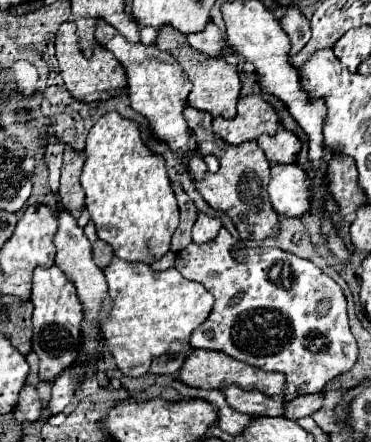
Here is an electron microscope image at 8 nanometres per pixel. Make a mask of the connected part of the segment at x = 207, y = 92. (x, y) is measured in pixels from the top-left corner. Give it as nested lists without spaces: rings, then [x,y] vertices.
[[[162,27],[158,31],[156,47],[164,49],[166,53],[172,53],[172,57],[182,65],[184,73],[188,75],[188,79],[194,83],[194,89],[192,89],[192,93],[188,97],[188,103],[194,109],[206,111],[212,117],[232,119],[236,115],[236,103],[238,103],[240,89],[242,89],[236,67],[228,65],[224,59],[210,59],[204,53],[198,53],[196,49],[190,49],[190,45],[186,41],[186,35],[182,35],[182,33],[178,33],[176,29],[170,29],[170,27],[166,27],[166,29]]]

